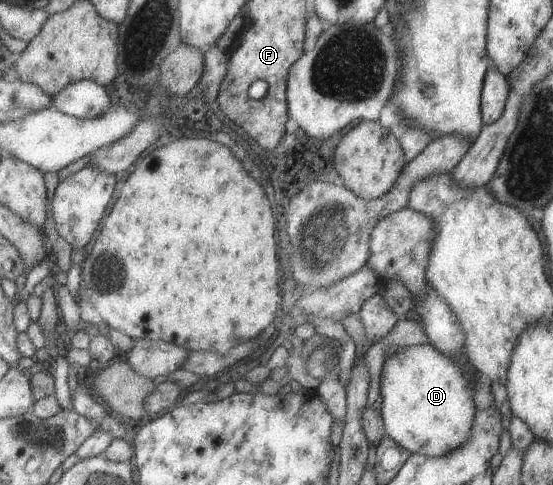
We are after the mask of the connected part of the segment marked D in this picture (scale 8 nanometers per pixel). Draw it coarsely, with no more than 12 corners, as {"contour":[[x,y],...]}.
{"contour":[[429,343],[384,360],[379,413],[409,454],[464,446],[470,384]]}

